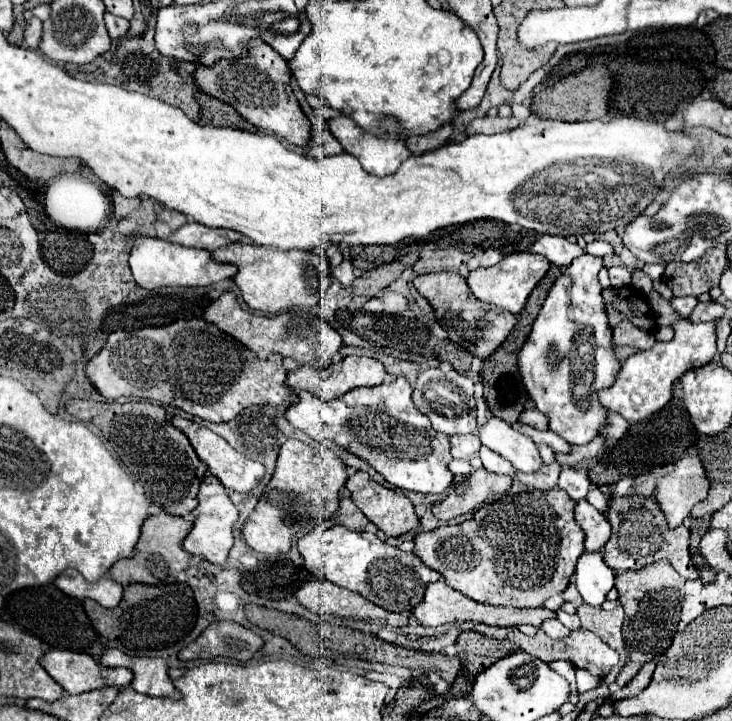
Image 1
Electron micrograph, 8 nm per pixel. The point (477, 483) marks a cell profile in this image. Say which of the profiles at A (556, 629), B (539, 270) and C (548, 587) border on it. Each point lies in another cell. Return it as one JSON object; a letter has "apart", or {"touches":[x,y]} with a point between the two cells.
{"A":"apart","B":"apart","C":{"touches":[492,501]}}

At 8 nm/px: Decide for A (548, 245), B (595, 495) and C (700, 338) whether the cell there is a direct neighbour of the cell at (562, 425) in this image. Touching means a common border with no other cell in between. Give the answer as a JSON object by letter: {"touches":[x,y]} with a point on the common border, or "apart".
{"A":{"touches":[573,260]},"B":"apart","C":{"touches":[607,387]}}

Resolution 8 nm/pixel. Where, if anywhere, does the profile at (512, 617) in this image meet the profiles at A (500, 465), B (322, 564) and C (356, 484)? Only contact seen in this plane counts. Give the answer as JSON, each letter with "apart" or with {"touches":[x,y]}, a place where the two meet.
{"A":"apart","B":{"touches":[425,590]},"C":"apart"}

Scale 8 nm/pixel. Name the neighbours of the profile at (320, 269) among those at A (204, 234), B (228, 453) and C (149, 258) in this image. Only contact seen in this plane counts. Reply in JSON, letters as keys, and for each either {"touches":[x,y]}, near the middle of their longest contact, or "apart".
{"A":{"touches":[228,243]},"B":"apart","C":{"touches":[225,262]}}

